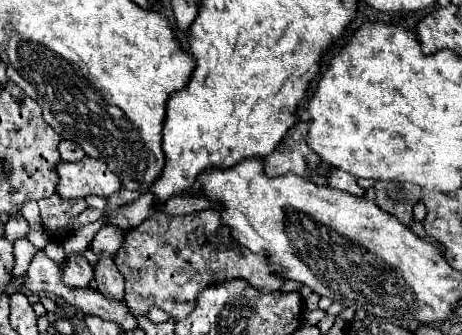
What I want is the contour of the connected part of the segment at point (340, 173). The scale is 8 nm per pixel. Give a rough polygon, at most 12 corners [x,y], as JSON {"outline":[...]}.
{"outline":[[332,168],[328,186],[364,196],[352,174]]}

